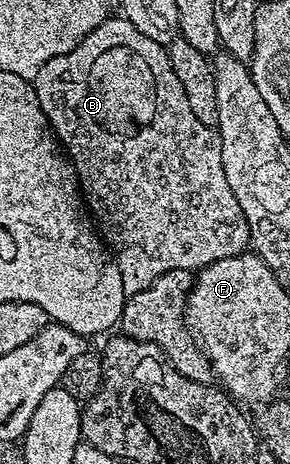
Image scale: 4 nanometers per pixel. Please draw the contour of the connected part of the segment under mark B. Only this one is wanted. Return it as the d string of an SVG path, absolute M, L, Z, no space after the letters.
M108 18L86 36L69 54L61 54L57 58L49 58L41 70L37 70L33 81L37 94L37 102L41 102L41 110L47 116L47 123L55 133L66 155L75 166L75 175L79 178L79 186L85 197L86 207L101 233L102 239L109 245L113 253L115 265L121 270L123 291L128 296L145 290L161 274L169 274L169 270L198 270L208 268L221 258L233 258L237 254L248 251L251 243L249 222L245 222L245 214L241 214L241 206L237 206L237 198L233 198L233 190L229 190L229 181L225 179L225 166L221 166L221 142L215 128L205 126L189 110L189 98L185 98L185 90L181 82L177 82L177 74L173 74L173 66L167 57L167 48L153 42L153 38L145 38L137 26L122 18Z

